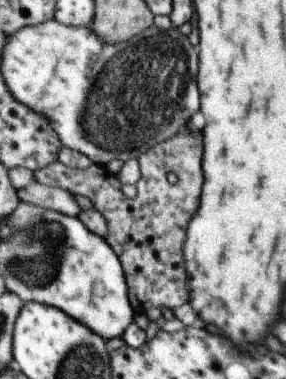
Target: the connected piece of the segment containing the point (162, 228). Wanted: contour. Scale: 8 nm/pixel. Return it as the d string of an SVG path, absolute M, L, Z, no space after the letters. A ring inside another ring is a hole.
M193 129L182 130L174 138L153 145L146 153L138 158L141 177L137 183L138 194L130 199L122 193L121 183L116 174L112 174L103 165L93 163L89 168L77 169L74 166L61 164L55 161L35 174L35 181L50 187L59 187L73 195L88 198L95 210L98 210L107 222L105 241L118 255L123 266L126 282L129 288L129 299L134 315L145 314L148 308L163 308L173 311L185 302L189 302L187 289L187 274L183 259L183 244L186 227L194 214L198 211L201 202L201 189L204 183L202 173L202 134ZM176 172L178 182L172 186L167 182L167 174Z

